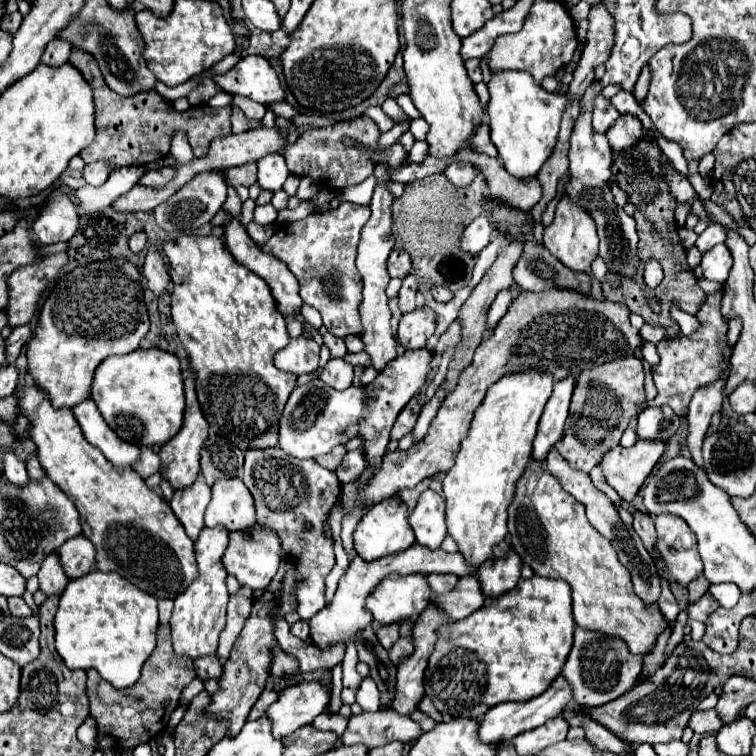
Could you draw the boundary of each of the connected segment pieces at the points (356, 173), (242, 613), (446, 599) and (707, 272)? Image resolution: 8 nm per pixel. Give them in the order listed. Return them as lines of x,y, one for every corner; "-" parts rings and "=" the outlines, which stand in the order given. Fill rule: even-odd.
359,116
355,120
345,120
339,122
335,126
329,128
311,128
307,132
303,132
293,144
289,144
285,148
285,162
291,174
295,176
311,176
319,186
327,186
329,190
341,190
345,186
355,186
361,184
363,180
367,180
373,174
375,162
369,158
367,150
373,150
379,142
379,128
377,124
367,118
367,116
-
343,138
351,138
357,140
361,144
361,148
353,148
353,146
345,146
=
240,588
237,592
237,596
233,596
229,600
229,608
227,608
227,626
225,630
221,632
221,638
219,638
219,658
221,660
227,660
231,650
233,650
233,644
237,640
237,636
241,634
243,630
243,624
249,617
253,602
255,600
253,591
251,588
=
475,576
461,578
461,586
457,586
457,594
441,594
433,602
437,606
443,606
443,610
453,618
461,620
481,606
487,604
487,598
481,594
481,584
477,582
=
717,244
709,252
705,252
701,260
701,268
703,268
703,278
713,280
713,282
725,282
731,270
731,254
727,246

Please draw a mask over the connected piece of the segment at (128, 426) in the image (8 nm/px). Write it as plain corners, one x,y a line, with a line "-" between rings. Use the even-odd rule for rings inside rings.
161,348
135,350
127,356
105,358
97,368
91,398
103,420
121,438
135,446
155,446
171,440
183,426
185,390
175,354

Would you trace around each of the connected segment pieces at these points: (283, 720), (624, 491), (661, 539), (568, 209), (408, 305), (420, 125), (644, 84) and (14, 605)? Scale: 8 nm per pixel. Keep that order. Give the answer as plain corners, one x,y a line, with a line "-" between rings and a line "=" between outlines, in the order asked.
301,682
285,688
279,700
269,706
267,718
273,720
273,734
289,736
297,728
313,724
325,712
331,700
331,688
323,682
=
637,440
631,448
613,448
601,460
607,482
617,490
623,502
631,502
655,464
665,454
665,440
=
675,514
655,516
655,528
657,556
653,560
657,572
667,582
677,582
687,588
693,580
701,576
703,570
693,532
=
567,196
561,198
561,202
557,204
557,212
555,212
555,220
549,228
545,228
543,234
543,246
559,260
563,262
565,268
573,270
573,272
585,272
591,274
591,264
597,258
597,248
599,248
599,238
595,232
595,222
593,218
577,204
571,204
567,200
=
409,274
403,280
403,286
399,290
399,308
401,312
411,312
415,310
415,294
417,294
417,278
413,274
=
423,118
411,120
411,132
413,132
413,136
415,136
417,140
425,140
427,130
429,130
429,126
427,126
427,122
425,122
=
645,64
643,70
641,70
641,76
639,76
639,80
637,80
635,88
633,88
633,94
635,94
635,98
639,102
641,102
641,98
645,98
647,90
649,90
649,82
651,82
651,70
649,70
649,64
=
9,598
7,602
9,602
9,610
11,610
11,614
17,616
17,618
27,618
29,614
33,614
31,608
23,602
23,598

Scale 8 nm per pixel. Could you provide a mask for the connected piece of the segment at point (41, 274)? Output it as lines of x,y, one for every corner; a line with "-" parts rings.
65,252
45,256
41,262
21,266
9,276
9,326
27,324
37,310
41,294
47,290
51,280
57,278
57,272
69,262

